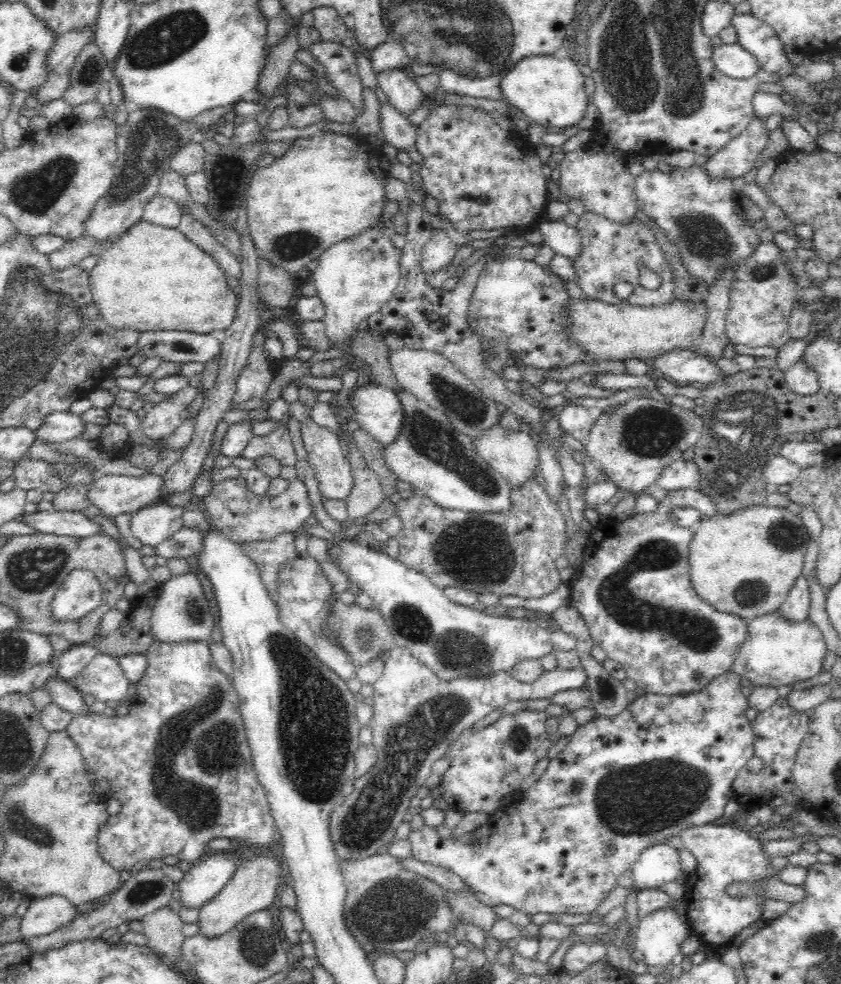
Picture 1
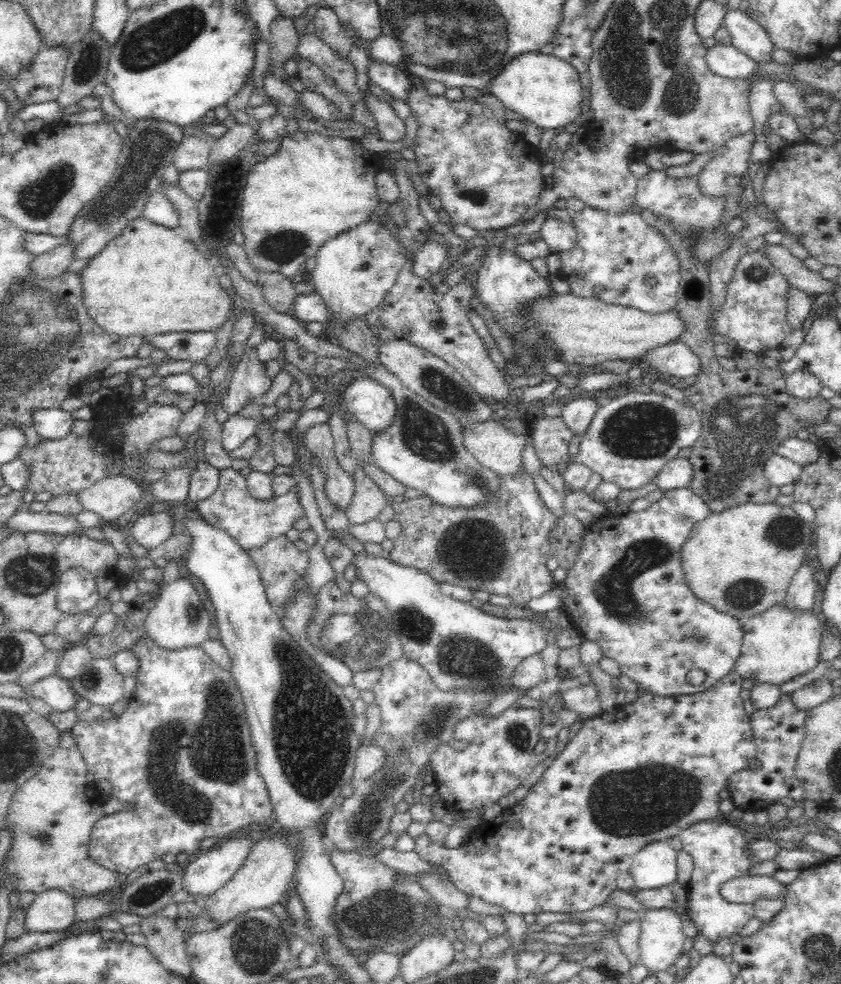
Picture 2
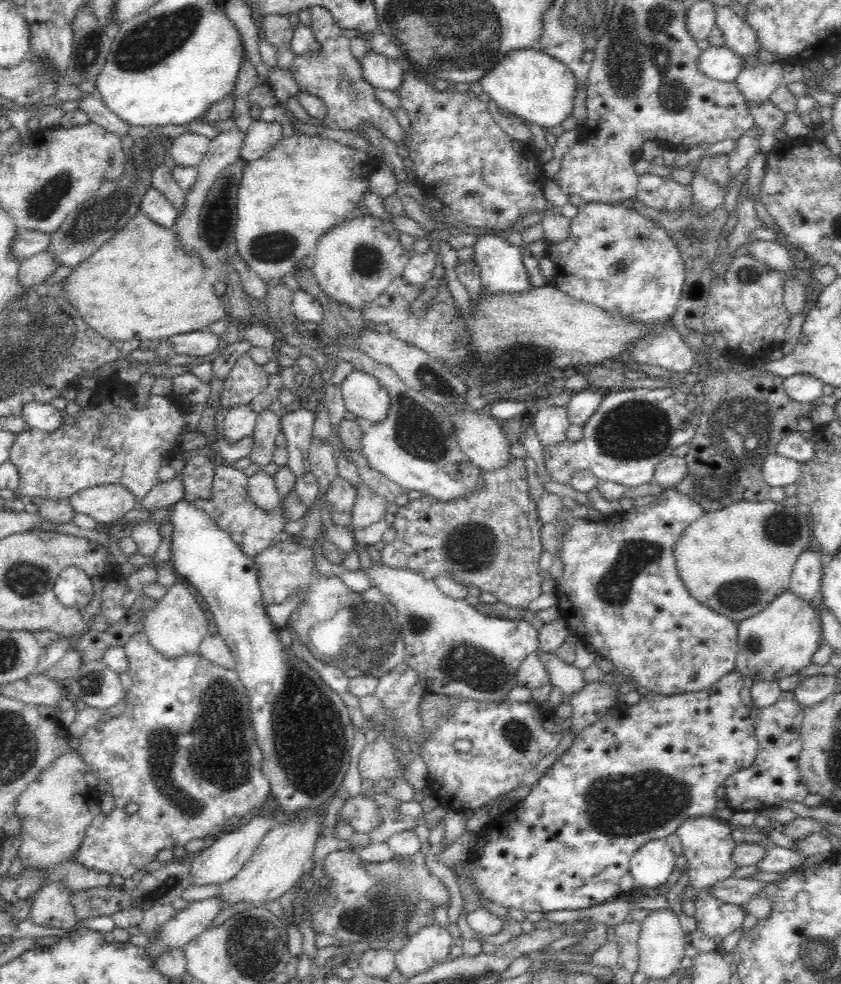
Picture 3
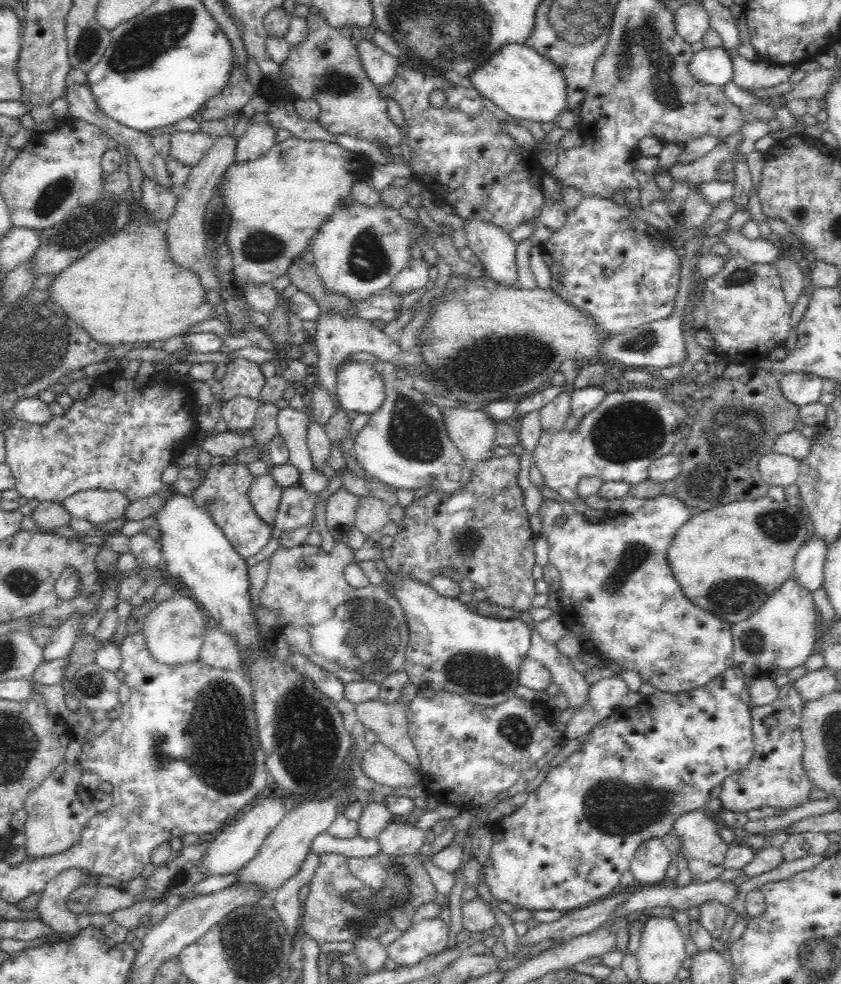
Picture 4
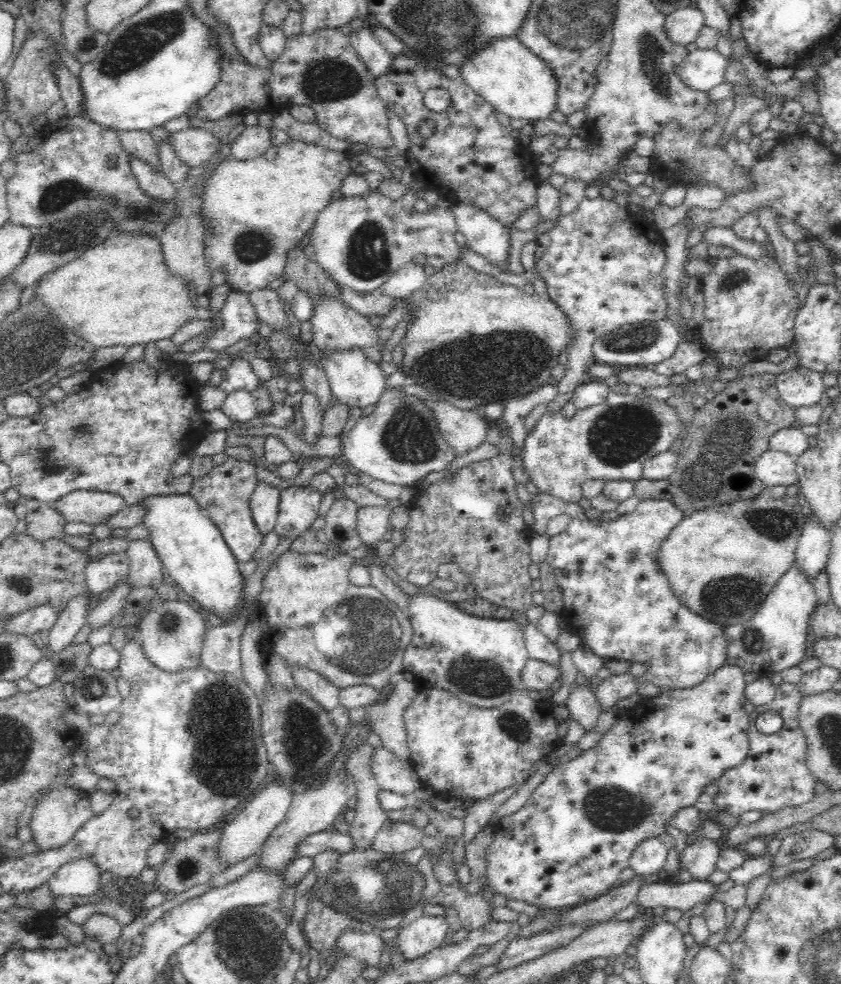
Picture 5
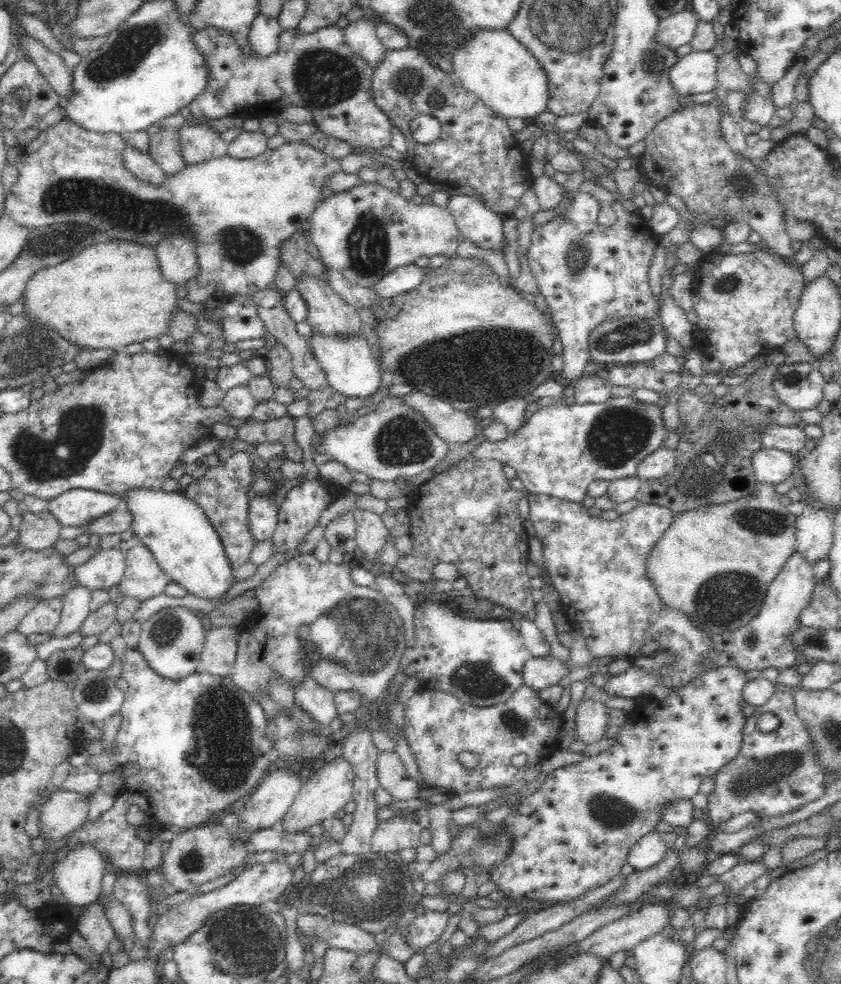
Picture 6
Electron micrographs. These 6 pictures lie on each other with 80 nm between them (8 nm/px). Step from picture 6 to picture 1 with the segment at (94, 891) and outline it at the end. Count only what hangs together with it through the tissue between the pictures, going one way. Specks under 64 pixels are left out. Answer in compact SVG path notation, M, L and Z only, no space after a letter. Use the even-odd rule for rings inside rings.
M60 895L31 898L26 913L21 916L22 938L44 936L68 926L78 916L78 912L79 908Z

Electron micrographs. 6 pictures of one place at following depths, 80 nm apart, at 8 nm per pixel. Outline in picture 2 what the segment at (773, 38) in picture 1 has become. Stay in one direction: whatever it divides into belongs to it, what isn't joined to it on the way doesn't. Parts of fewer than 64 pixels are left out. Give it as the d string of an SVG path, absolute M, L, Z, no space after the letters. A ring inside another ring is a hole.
M727 9L721 26L728 30L730 44L738 51L756 63L769 62L774 45L764 27L760 27L758 21L752 20L745 11Z

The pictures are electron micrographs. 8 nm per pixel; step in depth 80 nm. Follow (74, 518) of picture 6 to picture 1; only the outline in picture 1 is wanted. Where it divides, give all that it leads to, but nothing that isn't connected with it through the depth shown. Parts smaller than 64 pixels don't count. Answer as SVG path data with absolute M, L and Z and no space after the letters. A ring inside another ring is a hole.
M98 475L88 486L88 504L100 510L102 516L113 520L125 512L136 512L162 495L162 476Z

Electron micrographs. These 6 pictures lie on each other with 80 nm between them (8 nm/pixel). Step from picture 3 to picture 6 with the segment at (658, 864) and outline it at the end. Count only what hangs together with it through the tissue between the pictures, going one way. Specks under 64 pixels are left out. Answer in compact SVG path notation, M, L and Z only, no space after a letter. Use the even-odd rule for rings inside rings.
M657 831L644 834L642 838L638 838L630 852L628 852L627 861L635 868L636 871L646 870L660 862L666 854L668 846L660 833Z

